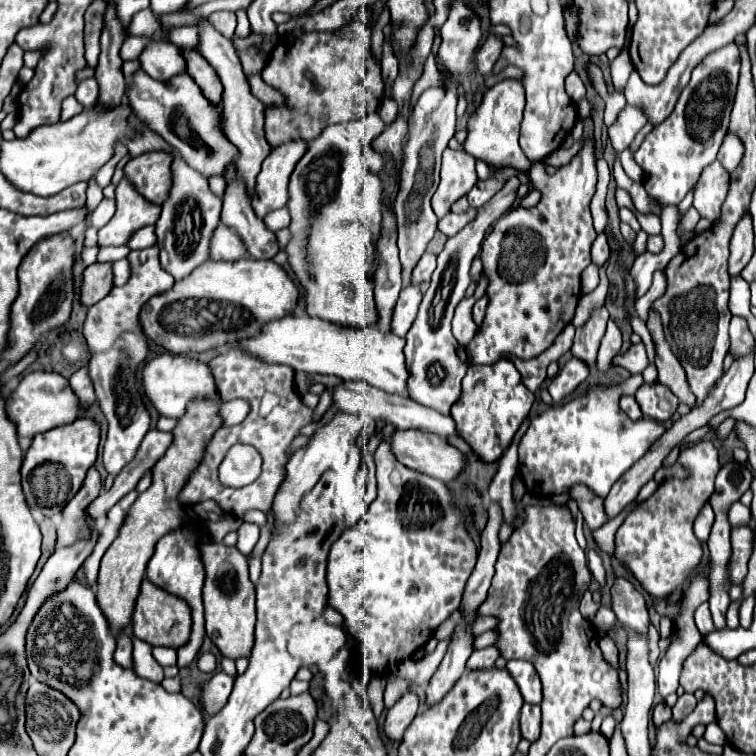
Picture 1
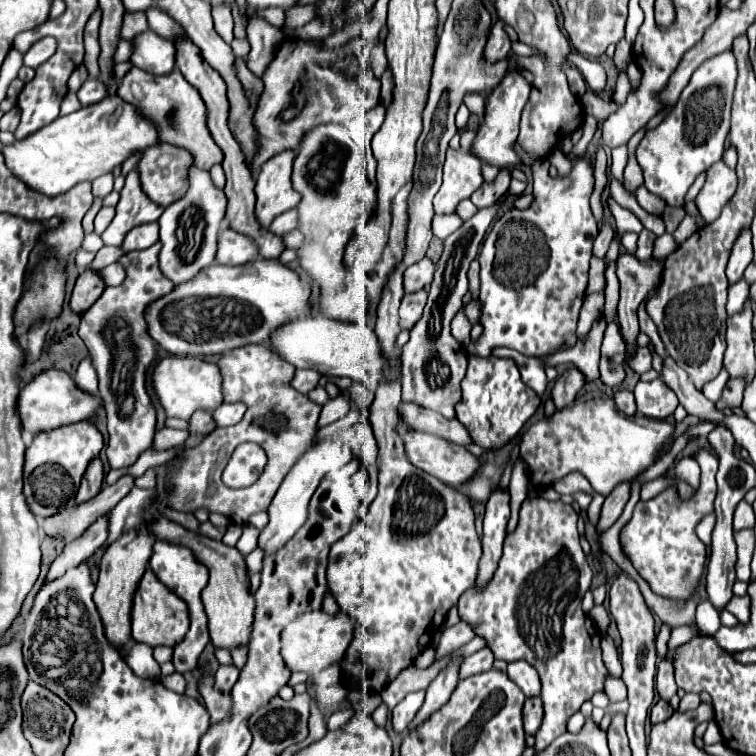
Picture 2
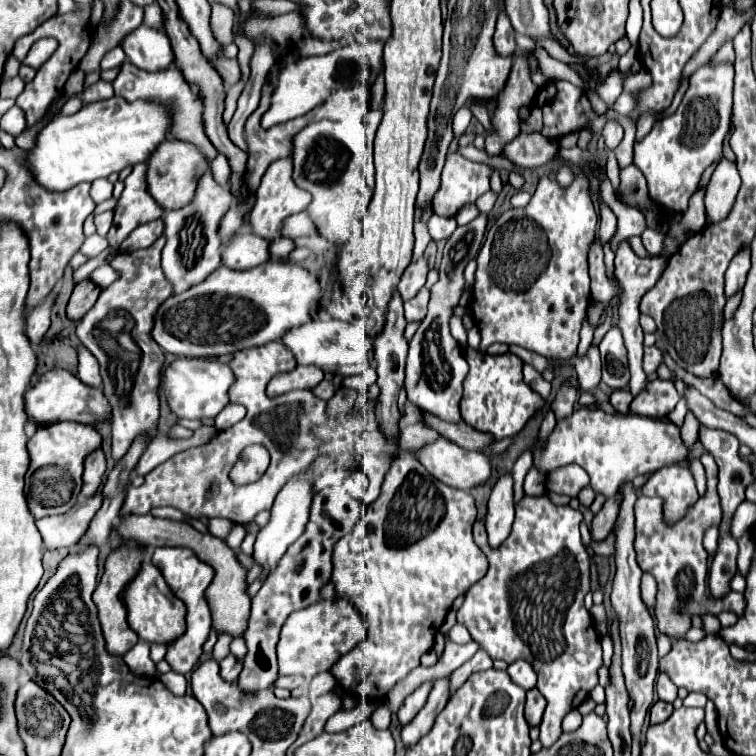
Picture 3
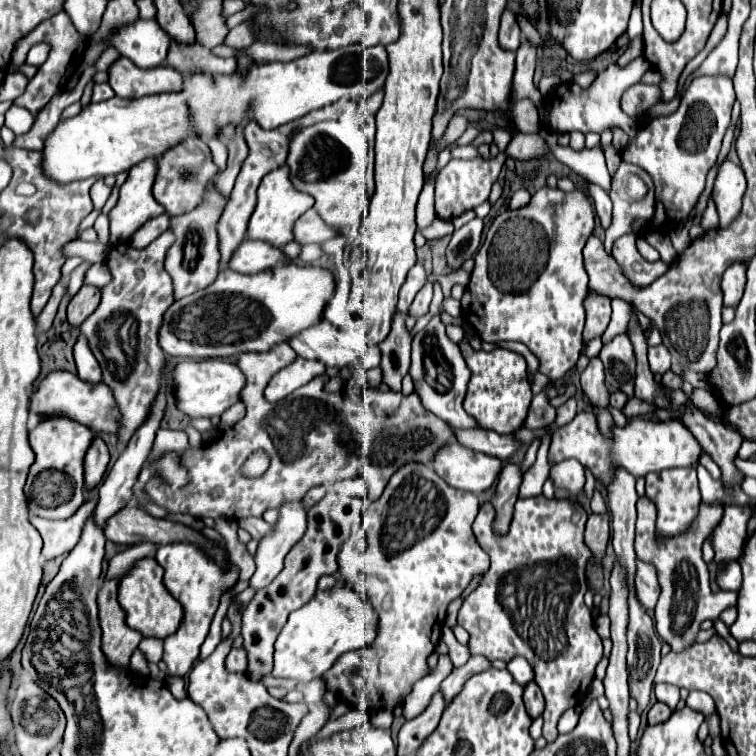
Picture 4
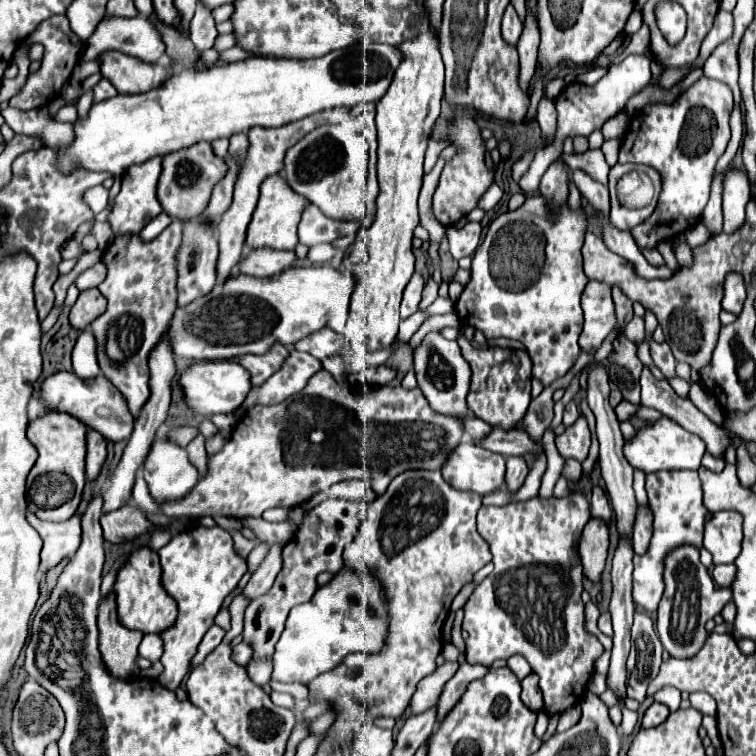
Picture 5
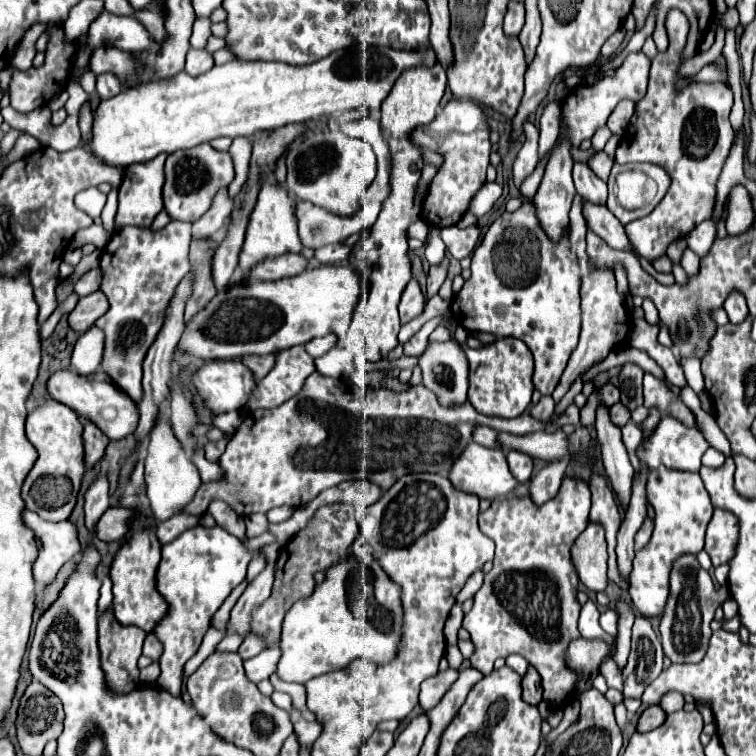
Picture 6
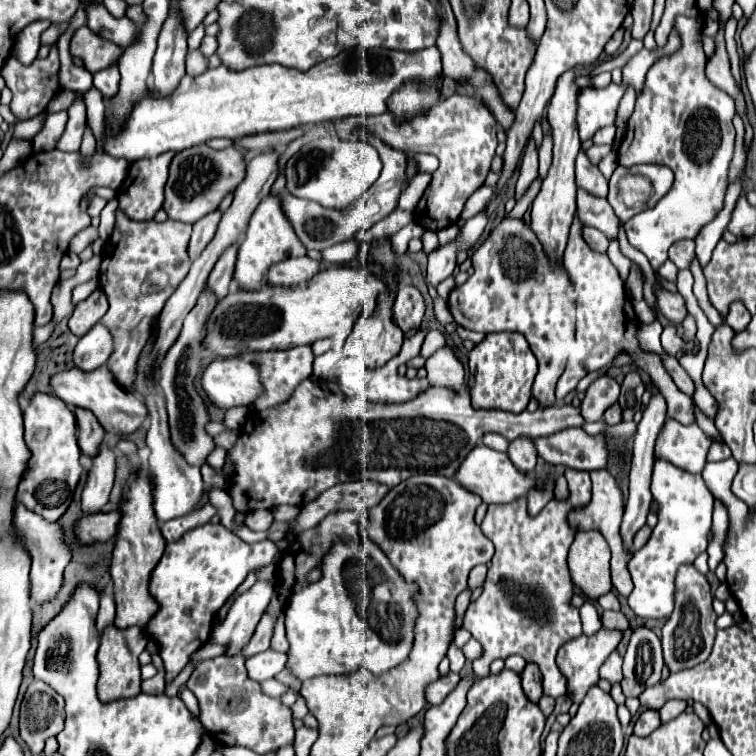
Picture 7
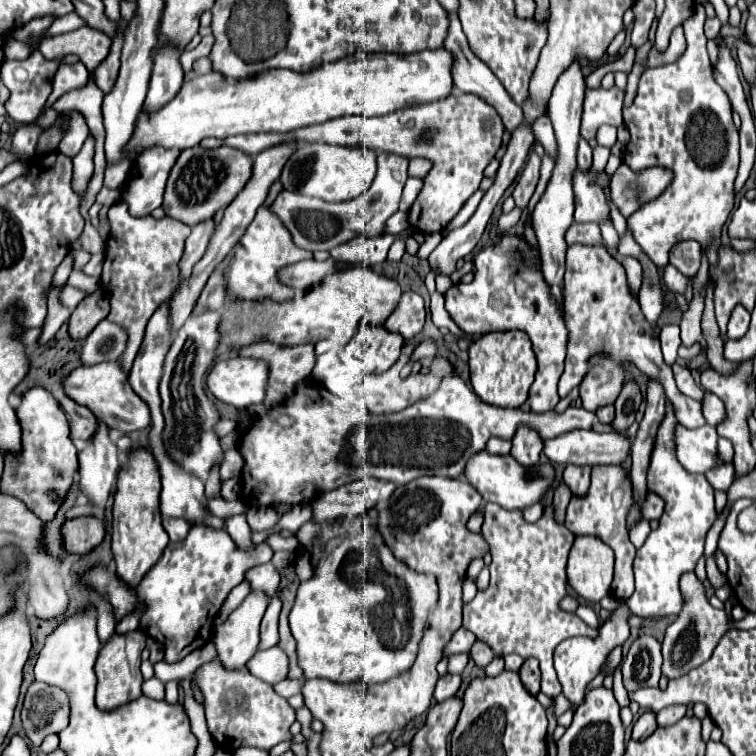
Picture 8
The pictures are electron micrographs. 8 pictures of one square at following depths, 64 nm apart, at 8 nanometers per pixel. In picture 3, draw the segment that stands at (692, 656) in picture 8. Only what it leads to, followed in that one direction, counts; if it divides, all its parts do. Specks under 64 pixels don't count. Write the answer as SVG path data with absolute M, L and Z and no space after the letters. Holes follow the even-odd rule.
M702 454L700 462L706 468L706 494L688 510L688 514L673 526L664 522L664 502L660 498L648 498L638 496L634 514L636 514L636 538L634 538L634 550L636 550L636 562L640 564L642 572L648 572L654 576L658 584L658 604L656 604L656 620L658 630L668 634L670 638L680 636L688 632L690 628L690 614L700 612L712 612L720 614L722 610L730 610L736 616L744 614L744 594L730 592L722 600L706 598L706 574L708 574L708 552L702 546L702 534L708 526L720 524L720 498L716 494L716 462L712 454Z

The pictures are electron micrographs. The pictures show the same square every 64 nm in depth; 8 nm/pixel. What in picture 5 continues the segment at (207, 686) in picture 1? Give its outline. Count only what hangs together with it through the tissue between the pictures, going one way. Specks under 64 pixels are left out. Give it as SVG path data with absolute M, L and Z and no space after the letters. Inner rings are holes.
M242 642L242 644L236 644L234 648L232 648L232 656L236 658L236 664L240 664L240 666L248 666L248 662L252 660L252 648L246 644L246 642Z

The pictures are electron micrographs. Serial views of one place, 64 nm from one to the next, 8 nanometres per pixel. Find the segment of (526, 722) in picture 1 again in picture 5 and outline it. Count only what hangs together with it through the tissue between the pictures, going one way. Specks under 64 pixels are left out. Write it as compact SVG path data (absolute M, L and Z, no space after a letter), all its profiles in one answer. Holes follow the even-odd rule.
M530 674L522 680L522 702L534 712L542 710L542 694L540 694L540 688L538 688L536 674Z

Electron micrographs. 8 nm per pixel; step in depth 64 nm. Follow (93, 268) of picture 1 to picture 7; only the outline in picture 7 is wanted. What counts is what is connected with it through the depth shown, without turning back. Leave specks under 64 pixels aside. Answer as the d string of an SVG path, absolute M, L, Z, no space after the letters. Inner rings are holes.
M98 288L94 290L92 296L88 296L86 300L78 302L70 320L68 320L68 328L72 330L74 336L84 336L108 310L108 300L106 294Z

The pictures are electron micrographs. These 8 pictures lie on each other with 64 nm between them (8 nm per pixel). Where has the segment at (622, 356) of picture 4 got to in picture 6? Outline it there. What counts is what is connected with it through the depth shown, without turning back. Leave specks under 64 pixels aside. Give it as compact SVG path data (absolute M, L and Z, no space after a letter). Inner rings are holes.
M626 362L618 374L618 388L622 392L620 402L630 410L642 404L642 374L644 370L632 362Z

